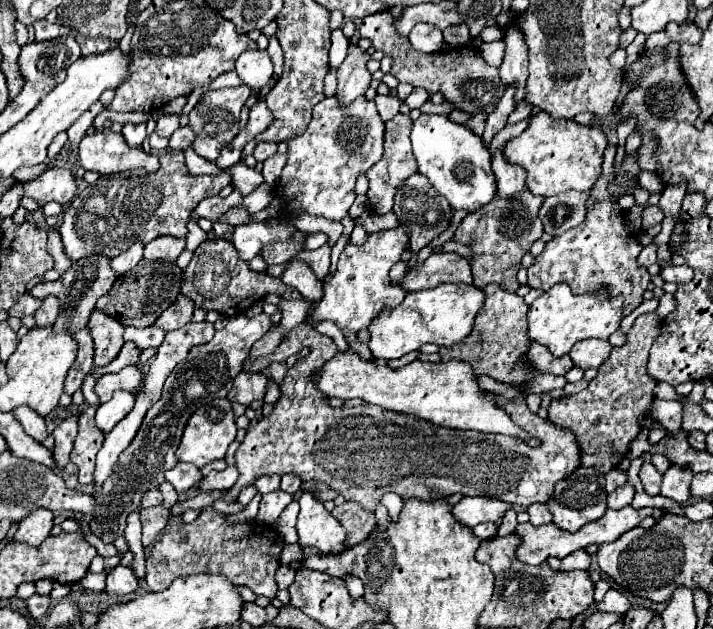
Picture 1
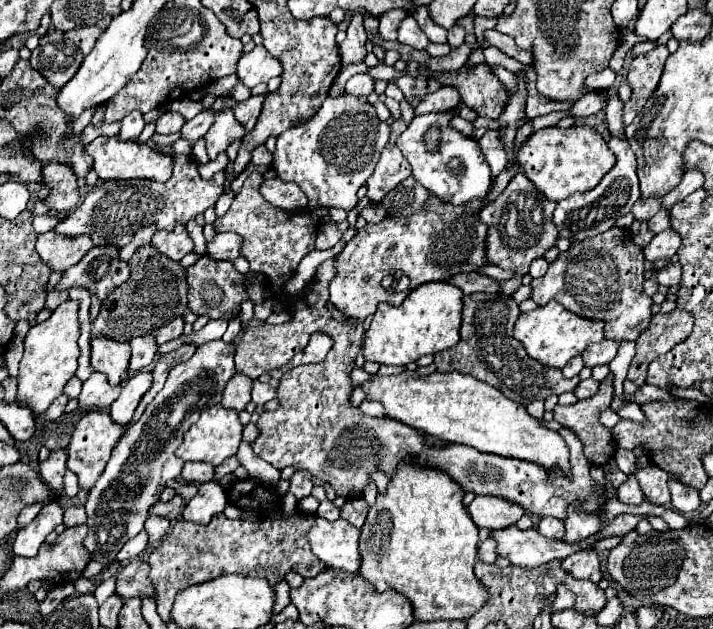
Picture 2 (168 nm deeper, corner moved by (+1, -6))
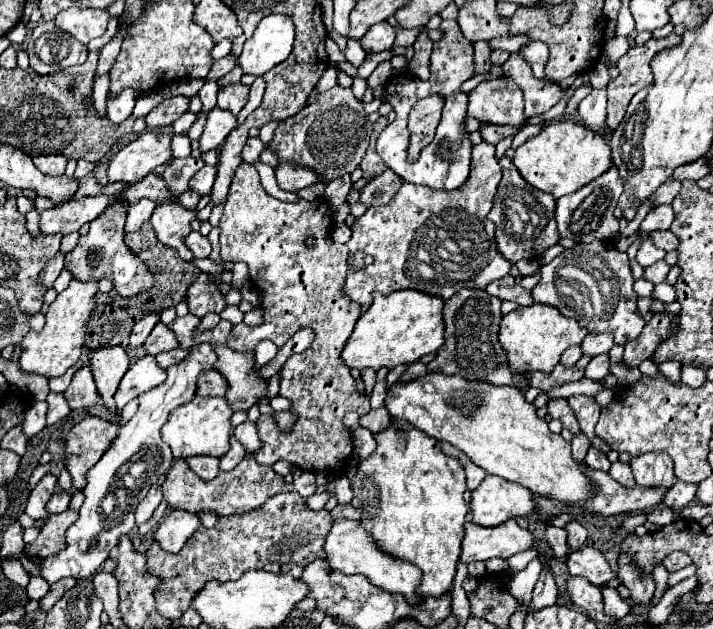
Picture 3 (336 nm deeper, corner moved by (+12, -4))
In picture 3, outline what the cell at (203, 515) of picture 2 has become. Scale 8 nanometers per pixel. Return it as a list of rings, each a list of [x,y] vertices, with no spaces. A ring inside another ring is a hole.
[[[178,509],[172,511],[168,517],[164,517],[160,527],[154,531],[154,539],[160,543],[162,549],[178,553],[186,543],[186,539],[192,537],[192,533],[198,527],[202,527],[198,513],[188,513],[184,509]]]

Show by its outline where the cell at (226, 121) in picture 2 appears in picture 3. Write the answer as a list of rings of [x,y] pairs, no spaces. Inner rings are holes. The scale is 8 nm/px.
[[[214,107],[208,113],[204,131],[200,135],[200,151],[210,151],[216,149],[224,143],[224,139],[228,137],[228,133],[236,127],[236,117],[230,111],[224,111],[220,107]]]

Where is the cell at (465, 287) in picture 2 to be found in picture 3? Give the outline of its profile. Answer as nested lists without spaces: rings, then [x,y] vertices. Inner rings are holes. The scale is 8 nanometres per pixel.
[[[512,275],[508,277],[502,277],[500,281],[492,281],[492,285],[486,285],[486,289],[490,295],[498,297],[498,299],[508,299],[508,301],[514,301],[518,305],[532,305],[532,297],[530,297],[530,291],[522,289],[516,279]]]

